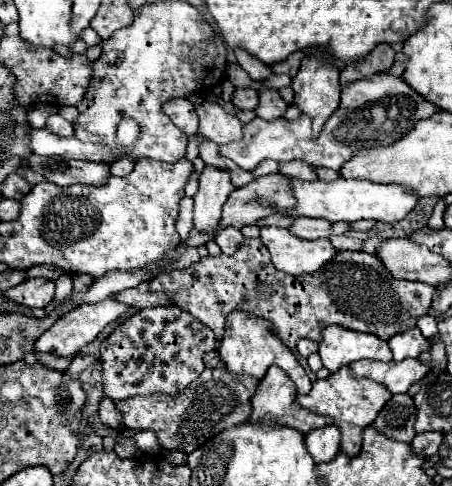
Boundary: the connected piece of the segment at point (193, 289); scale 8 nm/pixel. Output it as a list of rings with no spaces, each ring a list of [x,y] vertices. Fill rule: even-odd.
[[[245,239],[243,247],[231,257],[223,253],[217,257],[207,255],[187,269],[159,273],[149,281],[149,291],[173,295],[173,303],[213,329],[217,341],[223,337],[225,317],[239,309],[271,321],[275,335],[279,335],[289,349],[293,349],[301,337],[321,341],[321,331],[333,323],[389,339],[413,329],[415,321],[427,313],[435,293],[431,285],[393,279],[377,255],[363,251],[341,251],[313,275],[285,275],[273,267],[259,239]]]

